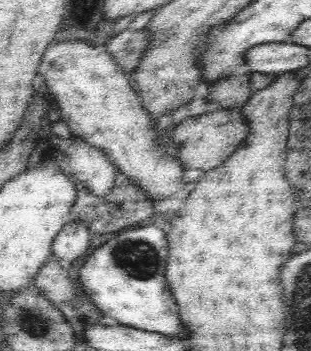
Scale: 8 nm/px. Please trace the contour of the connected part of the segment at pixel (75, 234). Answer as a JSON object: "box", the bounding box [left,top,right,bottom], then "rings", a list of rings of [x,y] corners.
{"box":[52,221,91,267],"rings":[[[73,221],[64,225],[52,245],[52,256],[61,264],[70,267],[72,262],[78,264],[85,258],[85,252],[91,243],[91,234],[87,225]]]}

